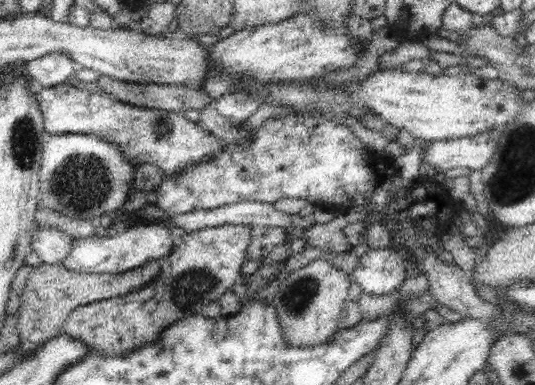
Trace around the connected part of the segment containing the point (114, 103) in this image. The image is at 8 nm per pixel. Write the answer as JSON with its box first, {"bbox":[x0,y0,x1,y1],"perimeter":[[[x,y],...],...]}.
{"bbox":[34,82,235,174],"perimeter":[[[63,82],[62,84],[57,84],[57,86],[53,86],[53,88],[38,88],[34,90],[35,101],[37,101],[37,105],[39,105],[39,110],[41,111],[42,117],[44,118],[44,126],[43,131],[46,137],[51,135],[67,135],[67,134],[83,134],[83,135],[93,135],[97,137],[97,139],[109,143],[115,143],[122,152],[123,158],[132,162],[133,164],[143,164],[143,163],[151,163],[155,166],[158,166],[163,170],[163,172],[173,174],[179,169],[184,170],[187,166],[193,164],[194,162],[198,162],[200,159],[206,158],[208,154],[221,154],[225,148],[229,145],[235,144],[224,144],[224,142],[219,141],[217,137],[211,135],[211,133],[205,132],[205,129],[201,127],[200,122],[194,123],[193,121],[189,121],[183,114],[179,112],[167,112],[166,110],[159,110],[157,108],[143,108],[143,107],[135,107],[134,105],[129,105],[116,99],[113,99],[111,96],[105,93],[96,93],[92,94],[88,89],[79,90],[79,88],[75,88],[72,84],[68,82]]]}

